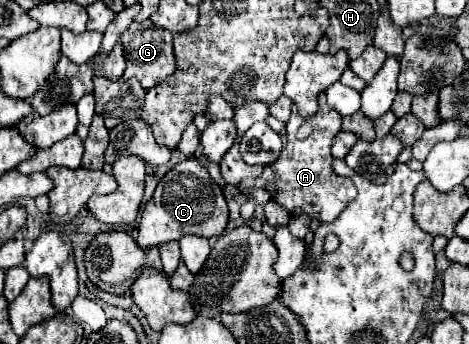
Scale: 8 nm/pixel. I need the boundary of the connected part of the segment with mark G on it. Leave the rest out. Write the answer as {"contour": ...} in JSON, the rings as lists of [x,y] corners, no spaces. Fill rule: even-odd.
{"contour":[[[152,20],[144,22],[134,22],[124,34],[122,34],[122,44],[124,44],[124,58],[126,58],[126,72],[124,80],[136,76],[142,86],[148,90],[166,76],[172,76],[176,70],[176,58],[172,52],[172,34],[164,28],[158,28]]]}

